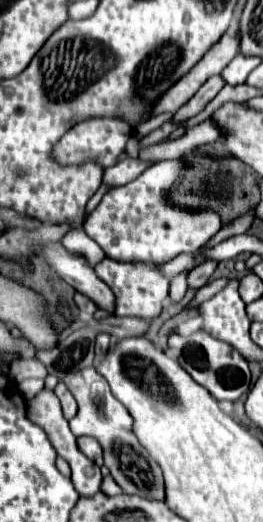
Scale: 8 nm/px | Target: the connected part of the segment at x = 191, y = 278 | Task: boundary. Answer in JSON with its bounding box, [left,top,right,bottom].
[188,262,216,290]

